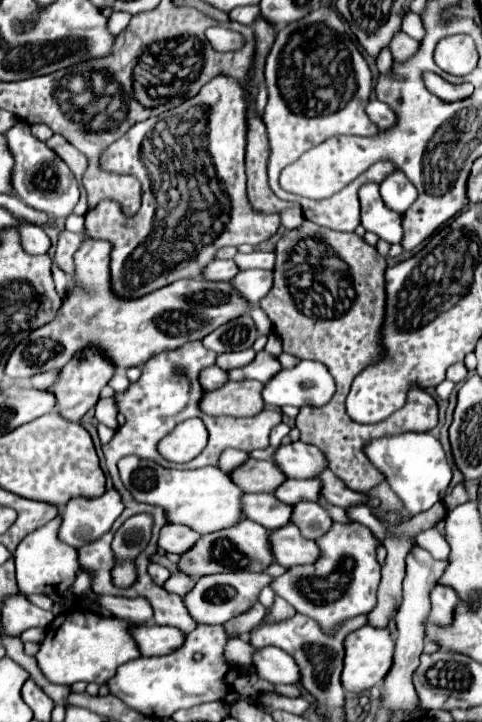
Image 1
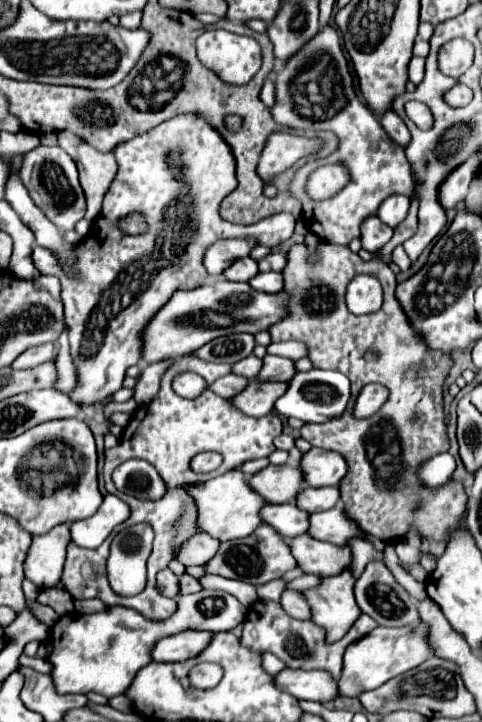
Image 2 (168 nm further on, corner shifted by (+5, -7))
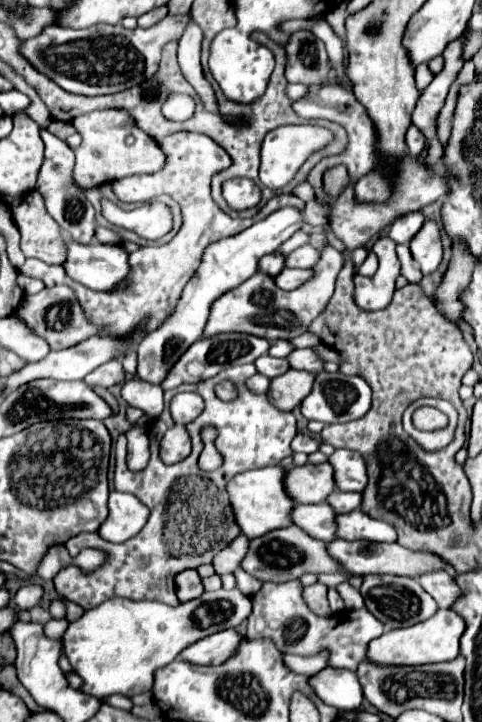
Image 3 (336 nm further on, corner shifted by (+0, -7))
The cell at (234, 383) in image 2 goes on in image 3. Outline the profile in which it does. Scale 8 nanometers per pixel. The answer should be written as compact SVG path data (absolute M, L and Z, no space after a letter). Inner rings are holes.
M258 373L258 375L250 377L250 379L246 381L246 385L248 385L248 389L250 389L250 391L256 391L256 393L266 393L266 391L268 391L268 387L270 387L270 379Z

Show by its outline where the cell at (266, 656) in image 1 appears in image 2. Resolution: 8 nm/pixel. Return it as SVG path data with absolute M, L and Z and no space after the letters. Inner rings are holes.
M283 669L275 675L277 687L281 691L311 701L329 701L337 695L337 681L325 671L303 671L303 669Z

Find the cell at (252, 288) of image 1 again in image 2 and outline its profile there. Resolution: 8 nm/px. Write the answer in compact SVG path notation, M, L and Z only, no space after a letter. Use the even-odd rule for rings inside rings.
M257 273L253 279L249 279L249 285L255 291L277 293L283 287L283 277L281 277L281 273Z

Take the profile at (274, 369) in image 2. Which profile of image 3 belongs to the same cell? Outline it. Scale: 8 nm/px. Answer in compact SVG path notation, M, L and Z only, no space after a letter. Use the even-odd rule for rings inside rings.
M296 349L288 355L292 369L306 369L306 371L322 371L324 359L314 349Z

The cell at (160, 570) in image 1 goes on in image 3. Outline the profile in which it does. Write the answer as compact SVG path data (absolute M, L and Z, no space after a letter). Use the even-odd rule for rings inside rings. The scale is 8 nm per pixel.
M188 569L188 571L182 571L178 577L176 577L176 595L180 601L190 601L190 599L196 599L204 593L204 587L202 587L202 579L198 575L196 569Z

